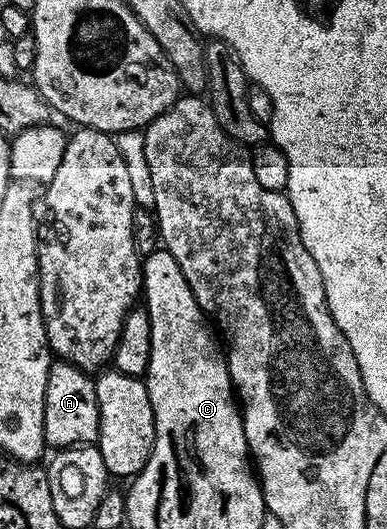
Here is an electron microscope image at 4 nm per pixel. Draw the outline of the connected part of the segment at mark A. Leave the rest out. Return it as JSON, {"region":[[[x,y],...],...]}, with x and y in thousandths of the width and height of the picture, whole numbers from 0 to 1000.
{"region":[[[155,679],[140,681],[127,692],[111,777],[111,822],[119,843],[137,853],[248,836],[256,822],[251,724],[222,699]]]}

